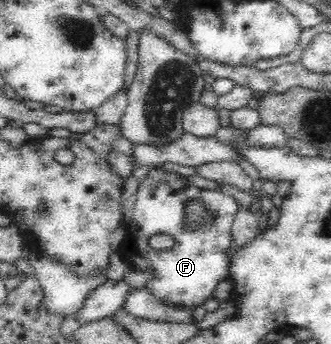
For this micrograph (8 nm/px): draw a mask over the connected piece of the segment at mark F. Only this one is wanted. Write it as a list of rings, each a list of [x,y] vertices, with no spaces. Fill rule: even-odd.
[[[153,167],[140,181],[133,217],[124,225],[125,237],[117,251],[127,265],[153,275],[145,288],[157,300],[187,309],[203,305],[206,299],[212,297],[217,284],[228,278],[232,258],[239,249],[231,235],[238,207],[233,197],[224,195],[220,190],[210,191],[187,185],[177,173]],[[193,199],[201,200],[213,219],[203,224],[201,229],[189,231],[185,228],[185,203]],[[159,233],[171,235],[175,245],[165,251],[152,249],[148,239]]]

